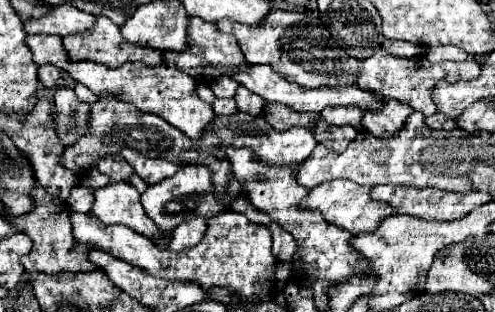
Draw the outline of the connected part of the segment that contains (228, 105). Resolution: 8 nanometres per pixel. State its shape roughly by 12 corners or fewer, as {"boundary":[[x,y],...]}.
{"boundary":[[215,98],[215,114],[237,112],[233,98]]}

